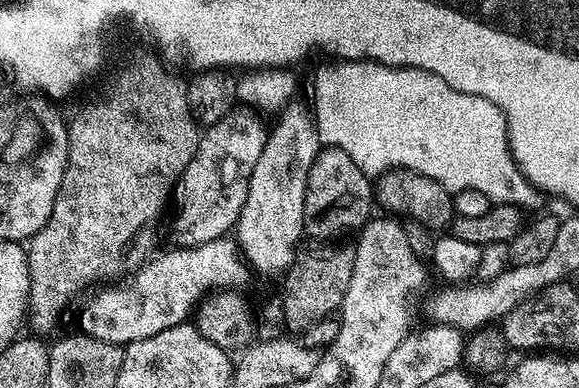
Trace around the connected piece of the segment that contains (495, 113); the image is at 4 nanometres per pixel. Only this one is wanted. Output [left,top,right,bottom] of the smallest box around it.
[316,59,546,211]

